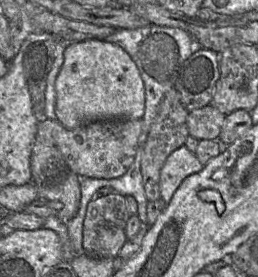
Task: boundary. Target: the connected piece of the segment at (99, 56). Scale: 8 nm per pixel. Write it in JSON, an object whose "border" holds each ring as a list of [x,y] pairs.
{"border":[[[105,40],[67,43],[64,63],[55,83],[55,112],[60,124],[67,129],[76,129],[94,121],[141,119],[145,112],[145,87],[138,67],[130,55],[119,45]]]}

